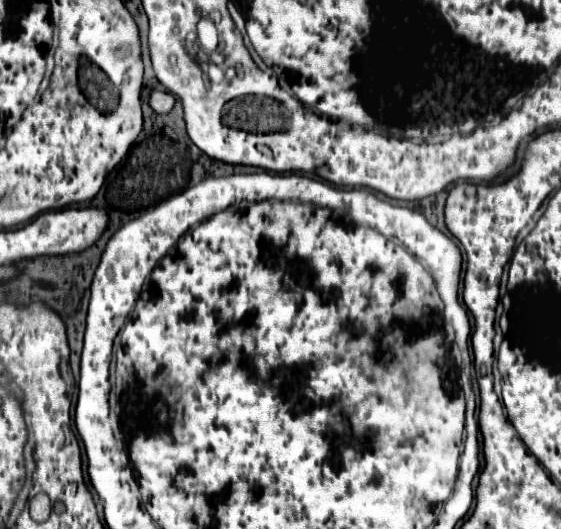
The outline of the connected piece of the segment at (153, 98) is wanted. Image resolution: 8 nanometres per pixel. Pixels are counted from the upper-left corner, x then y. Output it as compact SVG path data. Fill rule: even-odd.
M152 91L148 103L156 113L168 113L174 107L174 97L166 91Z

